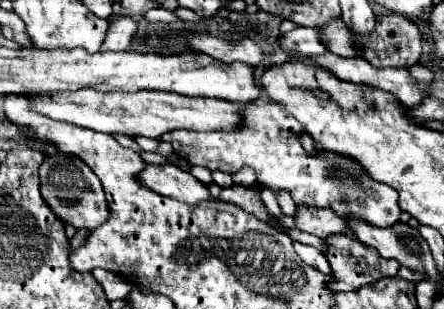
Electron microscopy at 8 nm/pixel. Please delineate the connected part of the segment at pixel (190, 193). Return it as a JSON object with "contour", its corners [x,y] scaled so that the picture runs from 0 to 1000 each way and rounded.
{"contour":[[[329,528],[324,547],[311,560],[306,586],[351,625],[365,625],[374,638],[396,638],[423,663],[441,663],[446,650],[477,644],[464,599],[450,592],[437,566],[405,547],[401,534],[342,534]]]}

